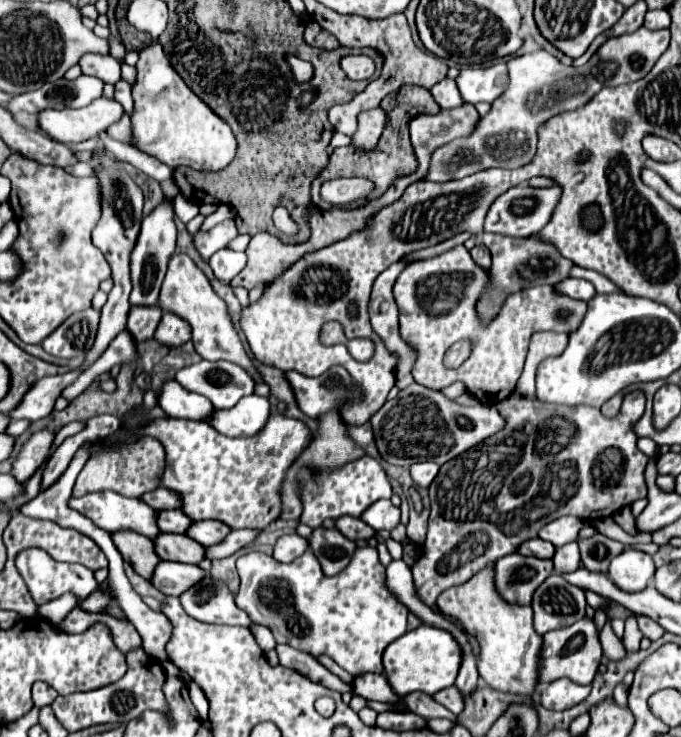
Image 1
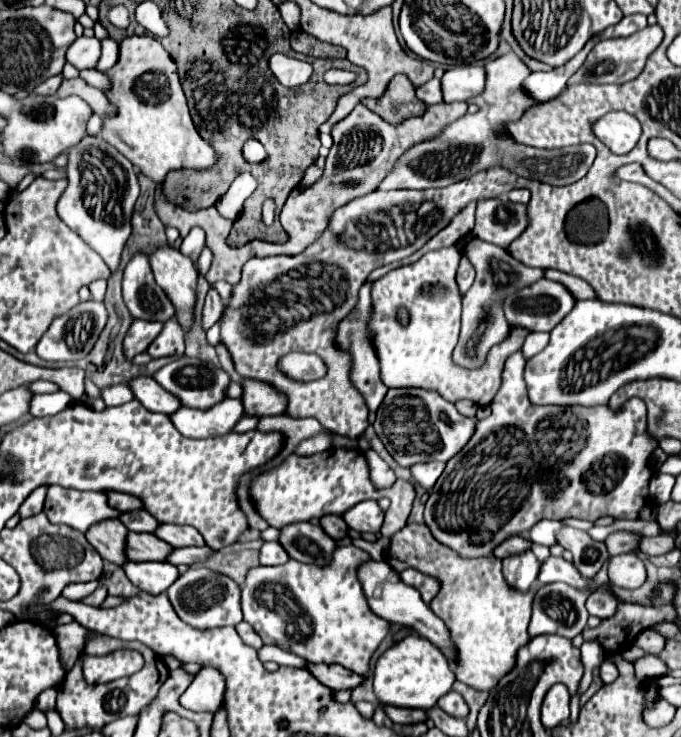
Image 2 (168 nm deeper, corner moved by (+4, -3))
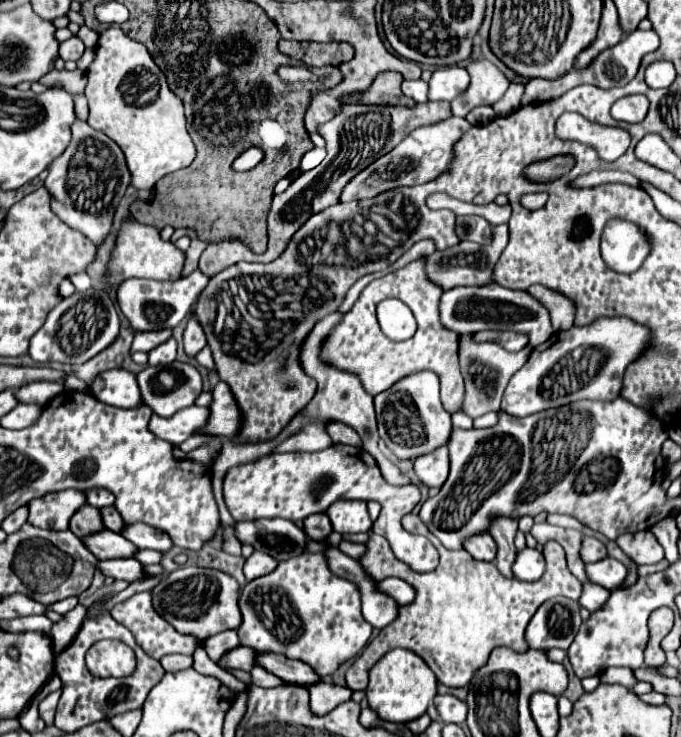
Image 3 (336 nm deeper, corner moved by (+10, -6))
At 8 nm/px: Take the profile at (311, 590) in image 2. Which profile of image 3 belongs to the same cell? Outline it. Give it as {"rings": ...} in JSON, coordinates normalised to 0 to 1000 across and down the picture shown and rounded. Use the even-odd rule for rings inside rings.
{"rings":[[[446,750],[435,758],[411,761],[399,777],[367,788],[352,802],[349,818],[355,832],[349,864],[355,875],[370,878],[376,883],[411,886],[423,894],[441,894],[455,905],[461,905],[461,910],[473,919],[488,916],[505,897],[523,891],[537,878],[546,862],[543,845],[535,843],[529,832],[529,813],[523,810],[523,794],[490,780],[482,769],[482,758],[476,750]]]}

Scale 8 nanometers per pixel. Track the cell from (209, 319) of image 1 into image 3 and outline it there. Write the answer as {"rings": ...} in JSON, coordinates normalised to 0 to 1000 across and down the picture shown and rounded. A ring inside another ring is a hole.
{"rings":[[[188,297],[170,327],[170,338],[164,343],[164,354],[159,360],[159,381],[164,387],[179,384],[182,379],[203,376],[203,379],[232,379],[232,381],[261,381],[267,376],[273,346],[256,330],[238,327],[235,313],[229,308],[217,308],[203,303],[200,297]]]}

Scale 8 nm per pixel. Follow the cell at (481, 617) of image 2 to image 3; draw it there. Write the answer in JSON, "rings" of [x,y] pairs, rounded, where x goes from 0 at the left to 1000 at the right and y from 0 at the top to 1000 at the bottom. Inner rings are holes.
{"rings":[[[599,696],[590,704],[590,715],[602,723],[628,729],[646,750],[646,767],[637,775],[614,777],[602,772],[596,764],[590,764],[584,756],[579,756],[564,729],[543,726],[537,737],[540,748],[529,758],[532,769],[549,786],[579,780],[599,788],[605,796],[611,796],[611,813],[608,818],[587,824],[581,845],[564,851],[558,862],[546,867],[546,872],[535,881],[529,894],[520,897],[520,916],[517,908],[508,913],[508,924],[517,938],[537,935],[535,929],[540,929],[540,913],[549,905],[549,900],[581,878],[602,881],[611,889],[617,889],[626,897],[626,902],[640,913],[646,927],[658,932],[684,932],[693,924],[696,913],[714,902],[722,881],[734,875],[775,878],[769,870],[769,853],[787,832],[787,826],[793,824],[793,818],[816,807],[828,807],[849,815],[855,807],[855,791],[834,775],[828,745],[816,734],[799,739],[799,783],[772,791],[764,786],[743,786],[731,777],[725,764],[699,761],[693,758],[693,753],[687,753],[687,748],[658,748],[649,737],[643,737],[643,731],[628,720],[628,715],[617,707],[614,699]]]}

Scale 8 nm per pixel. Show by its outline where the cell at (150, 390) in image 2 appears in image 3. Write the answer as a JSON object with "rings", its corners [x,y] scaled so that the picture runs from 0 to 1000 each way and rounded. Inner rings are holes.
{"rings":[[[164,501],[147,506],[138,520],[132,520],[132,528],[138,539],[150,547],[197,555],[211,550],[206,539],[206,525],[200,520],[200,509],[182,501]]]}

